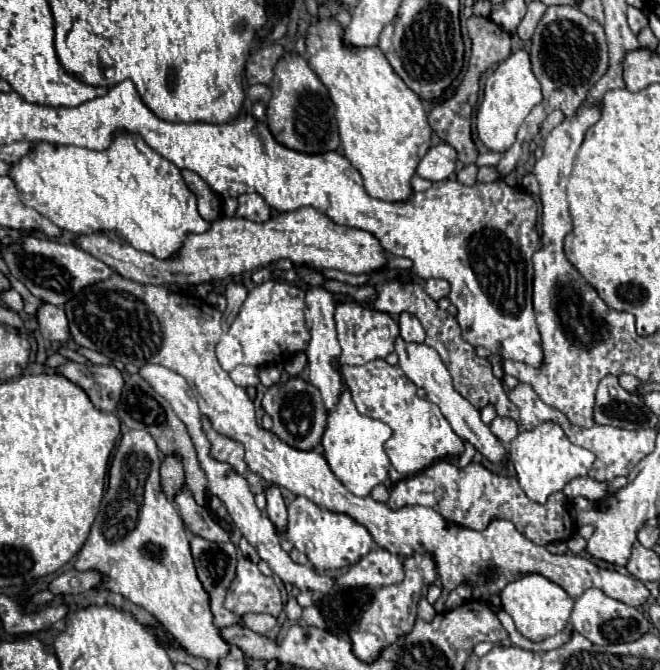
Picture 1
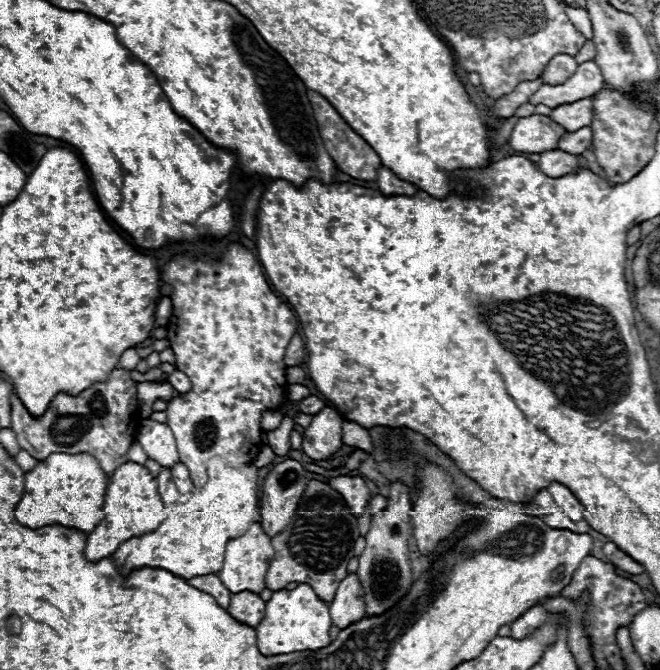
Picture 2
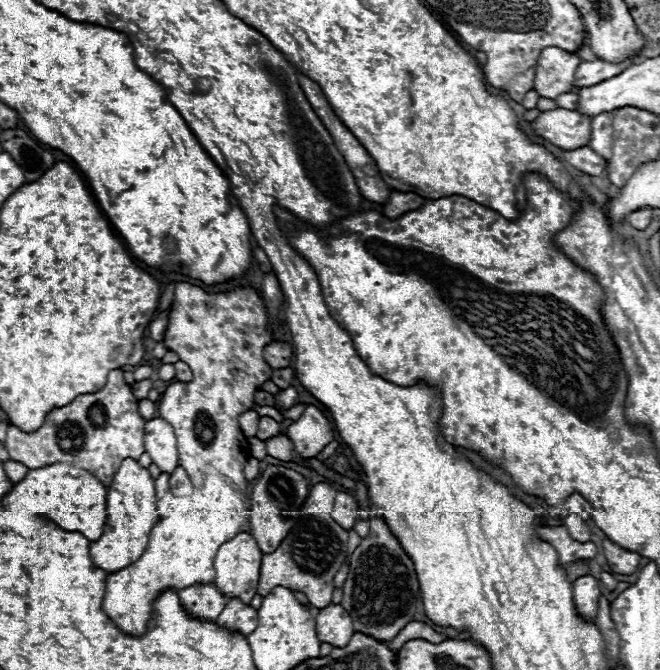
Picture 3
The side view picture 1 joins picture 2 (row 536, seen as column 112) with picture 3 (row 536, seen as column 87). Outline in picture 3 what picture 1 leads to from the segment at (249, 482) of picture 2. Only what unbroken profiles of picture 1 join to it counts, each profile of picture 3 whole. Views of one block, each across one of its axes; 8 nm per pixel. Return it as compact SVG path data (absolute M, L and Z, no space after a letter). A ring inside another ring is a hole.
M206 466L204 480L196 484L190 496L174 496L168 490L162 500L156 498L161 519L150 530L148 548L140 560L106 576L102 610L124 634L142 636L146 632L154 602L162 592L180 592L188 586L210 584L214 580L214 558L218 548L234 538L248 522L248 496L238 494L232 484L228 484L214 467L209 466Z

